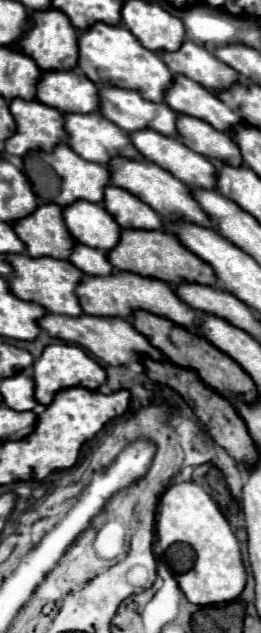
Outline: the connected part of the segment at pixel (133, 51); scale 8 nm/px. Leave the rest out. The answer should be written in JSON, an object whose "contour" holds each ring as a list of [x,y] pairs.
{"contour":[[[95,24],[89,30],[79,32],[79,68],[95,84],[115,84],[127,90],[139,92],[151,102],[163,102],[163,90],[171,86],[173,74],[159,54],[147,50],[123,24]]]}

